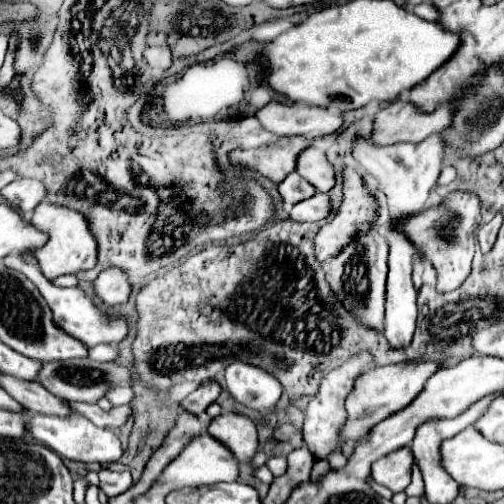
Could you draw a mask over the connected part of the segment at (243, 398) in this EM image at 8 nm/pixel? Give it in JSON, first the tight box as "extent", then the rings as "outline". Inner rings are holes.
{"extent":[226,362,282,408],"outline":[[[244,362],[226,368],[226,388],[235,400],[250,408],[274,408],[282,394],[282,384],[272,374]]]}

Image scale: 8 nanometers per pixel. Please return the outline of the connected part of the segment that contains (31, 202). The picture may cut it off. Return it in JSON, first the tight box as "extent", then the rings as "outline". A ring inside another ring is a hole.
{"extent":[2,178,48,216],"outline":[[[18,178],[2,190],[2,196],[20,212],[24,212],[24,216],[30,216],[34,208],[46,198],[46,194],[48,188],[44,188],[40,180],[32,180],[32,178]]]}

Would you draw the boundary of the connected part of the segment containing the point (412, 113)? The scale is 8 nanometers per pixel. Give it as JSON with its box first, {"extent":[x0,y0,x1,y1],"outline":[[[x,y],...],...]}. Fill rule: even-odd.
{"extent":[372,100,452,146],"outline":[[[396,100],[374,116],[372,142],[380,146],[412,142],[418,144],[426,136],[442,132],[450,126],[452,112],[440,106],[432,114],[420,114],[410,102]]]}

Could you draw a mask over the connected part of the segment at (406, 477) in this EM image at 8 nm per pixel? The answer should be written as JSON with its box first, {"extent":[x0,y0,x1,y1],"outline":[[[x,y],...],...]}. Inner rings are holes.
{"extent":[372,446,414,492],"outline":[[[410,446],[398,448],[396,452],[390,452],[388,456],[372,464],[372,478],[378,484],[390,488],[392,492],[402,492],[410,484],[412,464],[414,464],[414,456]]]}

